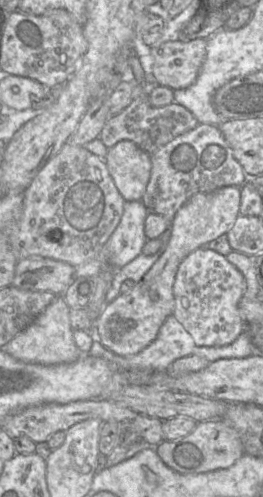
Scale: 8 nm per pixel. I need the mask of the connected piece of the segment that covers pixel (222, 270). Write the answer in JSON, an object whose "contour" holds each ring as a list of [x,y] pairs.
{"contour":[[[200,247],[190,253],[178,267],[173,285],[173,316],[193,337],[197,346],[229,345],[247,328],[238,308],[245,290],[243,274],[225,256],[210,248]]]}

